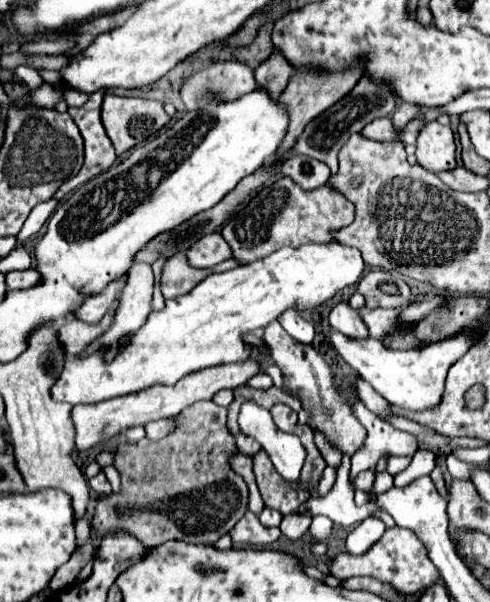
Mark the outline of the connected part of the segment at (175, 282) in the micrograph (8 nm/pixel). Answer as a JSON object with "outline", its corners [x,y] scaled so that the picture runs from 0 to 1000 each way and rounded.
{"outline":[[[357,422],[333,442],[333,452],[329,452],[329,488],[333,488],[333,495],[361,495],[369,488],[382,488],[422,455],[457,452],[486,442],[484,432],[476,427],[433,445],[400,447],[390,445],[382,439],[378,422]]]}

